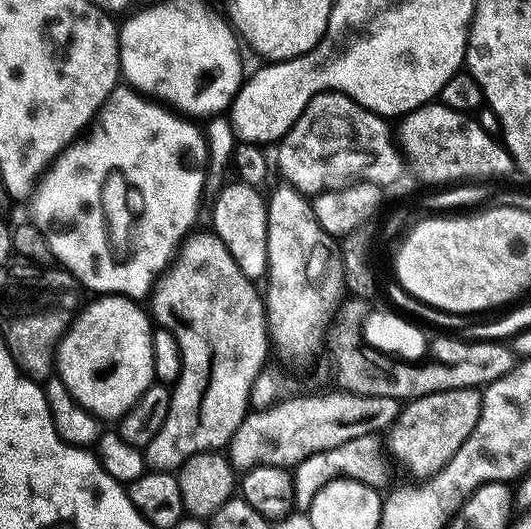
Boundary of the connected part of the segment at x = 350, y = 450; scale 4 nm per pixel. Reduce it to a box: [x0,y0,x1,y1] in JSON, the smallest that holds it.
[292,434,389,512]

